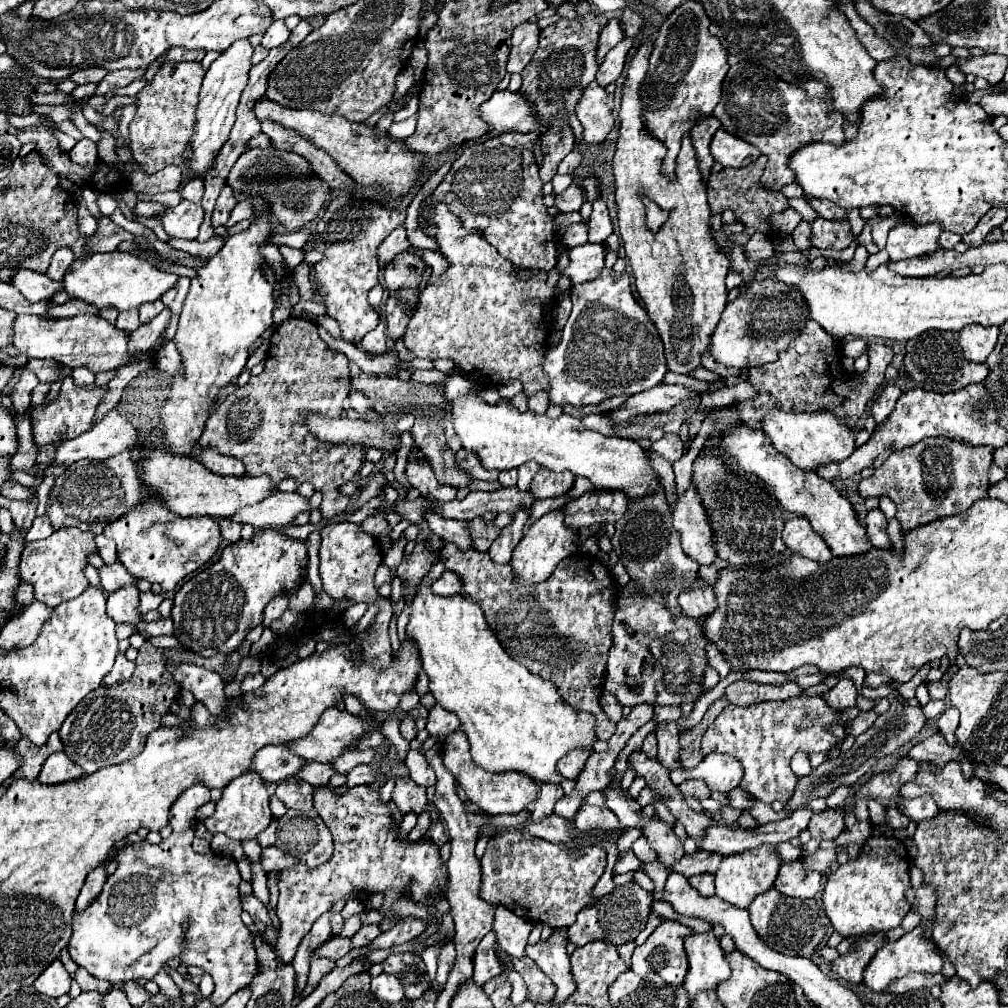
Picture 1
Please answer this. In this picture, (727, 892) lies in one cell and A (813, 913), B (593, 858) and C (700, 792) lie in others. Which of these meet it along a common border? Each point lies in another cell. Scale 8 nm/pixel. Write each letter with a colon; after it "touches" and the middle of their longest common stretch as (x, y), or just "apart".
A: touches (757, 895)
B: apart
C: apart

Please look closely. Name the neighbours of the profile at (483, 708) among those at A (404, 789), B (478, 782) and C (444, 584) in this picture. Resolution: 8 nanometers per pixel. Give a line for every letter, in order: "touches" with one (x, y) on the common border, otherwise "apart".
A: apart
B: touches (490, 770)
C: touches (440, 594)

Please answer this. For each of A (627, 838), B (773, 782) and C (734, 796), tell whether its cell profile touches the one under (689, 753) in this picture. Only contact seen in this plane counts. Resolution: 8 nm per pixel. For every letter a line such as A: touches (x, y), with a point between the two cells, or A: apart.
A: apart
B: touches (707, 729)
C: apart

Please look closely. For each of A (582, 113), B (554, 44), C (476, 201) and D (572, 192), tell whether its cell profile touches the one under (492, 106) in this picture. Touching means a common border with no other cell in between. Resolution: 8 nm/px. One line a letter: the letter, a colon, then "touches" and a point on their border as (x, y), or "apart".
A: apart
B: touches (525, 97)
C: touches (510, 132)
D: apart

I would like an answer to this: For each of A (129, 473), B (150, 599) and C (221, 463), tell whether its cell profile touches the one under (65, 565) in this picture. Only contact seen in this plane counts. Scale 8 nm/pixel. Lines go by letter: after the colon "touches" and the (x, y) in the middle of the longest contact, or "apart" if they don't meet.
A: touches (77, 528)
B: apart
C: apart

